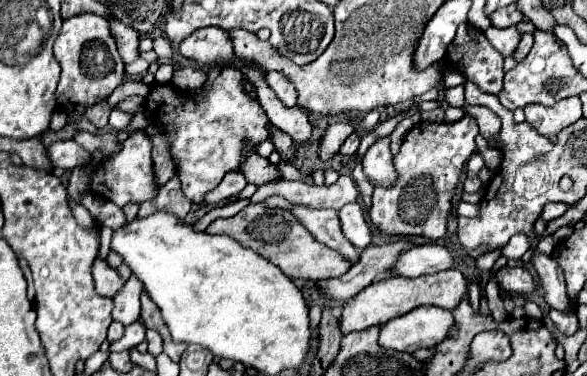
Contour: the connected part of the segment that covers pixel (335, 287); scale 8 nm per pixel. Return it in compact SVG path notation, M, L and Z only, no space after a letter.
M407 241L385 243L385 245L371 245L361 251L361 259L353 269L349 269L343 277L319 281L319 291L333 301L347 301L363 287L371 285L375 279L385 275L401 251L409 247Z

